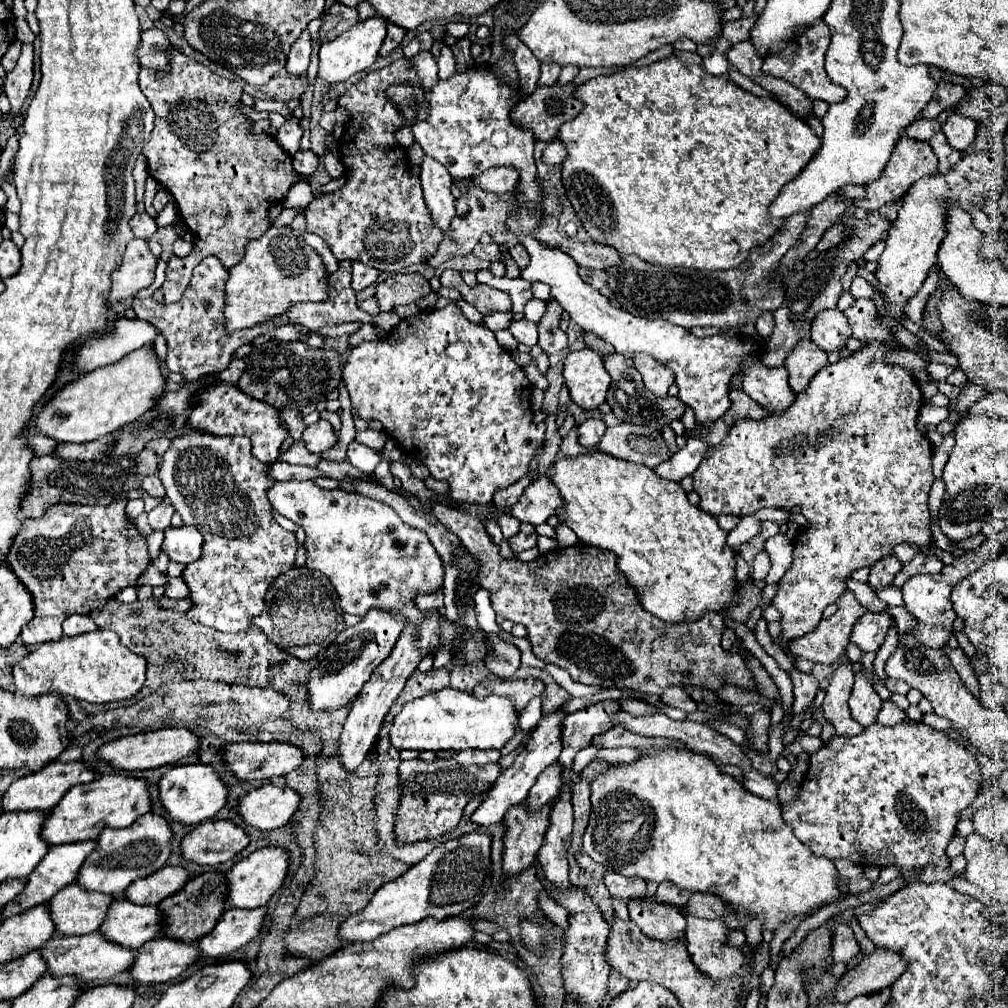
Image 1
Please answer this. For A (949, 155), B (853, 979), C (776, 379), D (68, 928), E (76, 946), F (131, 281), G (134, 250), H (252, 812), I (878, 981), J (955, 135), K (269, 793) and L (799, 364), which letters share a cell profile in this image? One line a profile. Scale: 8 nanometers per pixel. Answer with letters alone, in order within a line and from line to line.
A
B I
C
D
E
F G
H K
J
L

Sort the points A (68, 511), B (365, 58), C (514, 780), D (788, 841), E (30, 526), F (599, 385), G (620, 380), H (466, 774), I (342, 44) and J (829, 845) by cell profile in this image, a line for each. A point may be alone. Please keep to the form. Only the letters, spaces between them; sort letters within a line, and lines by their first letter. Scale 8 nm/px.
A E
B I
C
D
F
G
H
J

